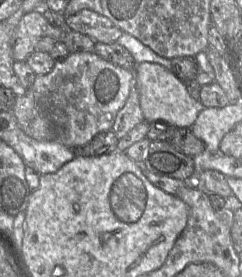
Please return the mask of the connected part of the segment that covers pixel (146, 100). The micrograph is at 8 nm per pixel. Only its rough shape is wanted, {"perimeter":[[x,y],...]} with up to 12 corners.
{"perimeter":[[157,63],[136,65],[144,120],[191,128],[202,108]]}

